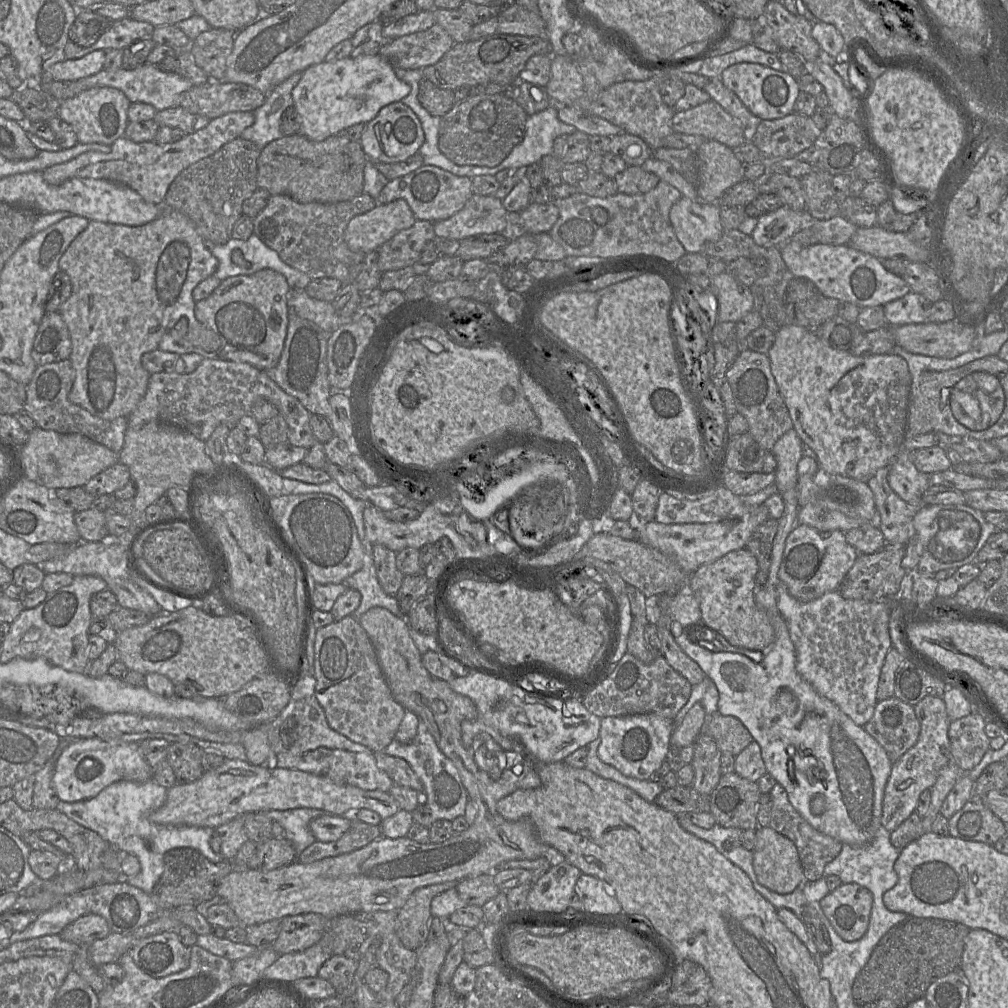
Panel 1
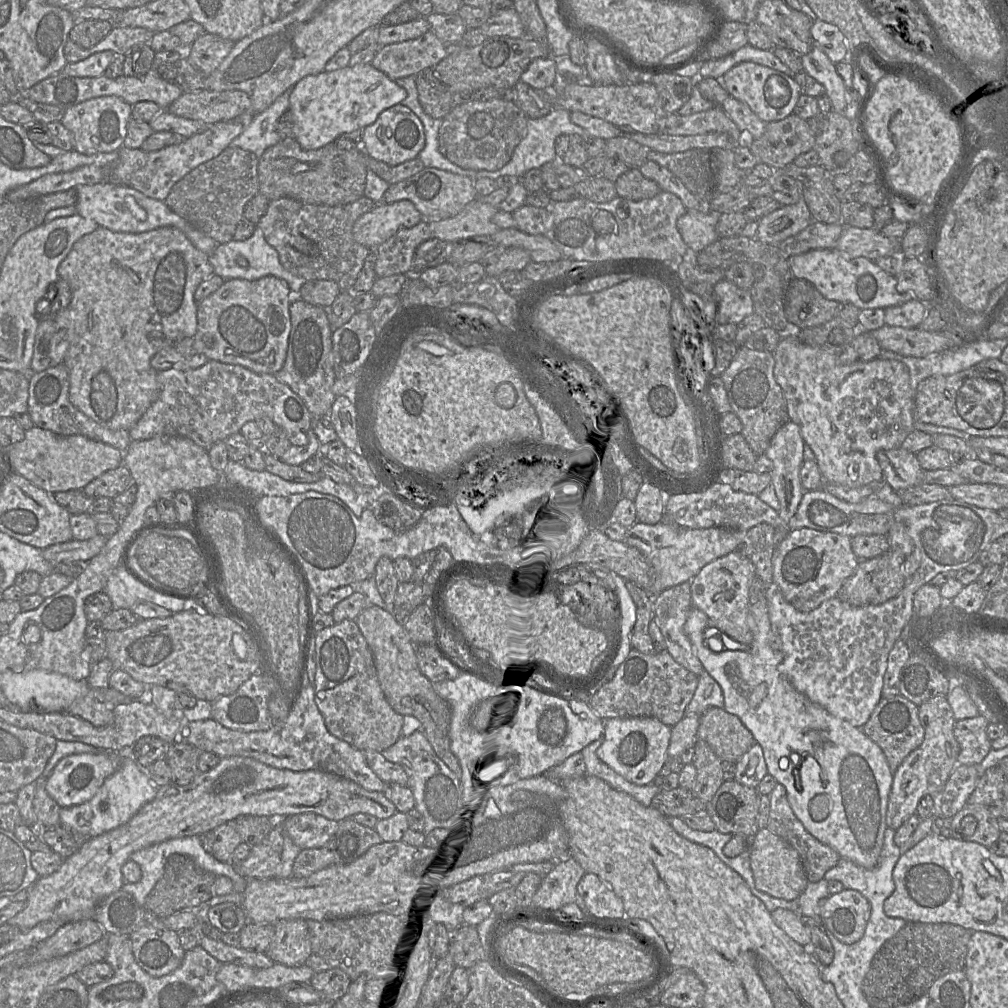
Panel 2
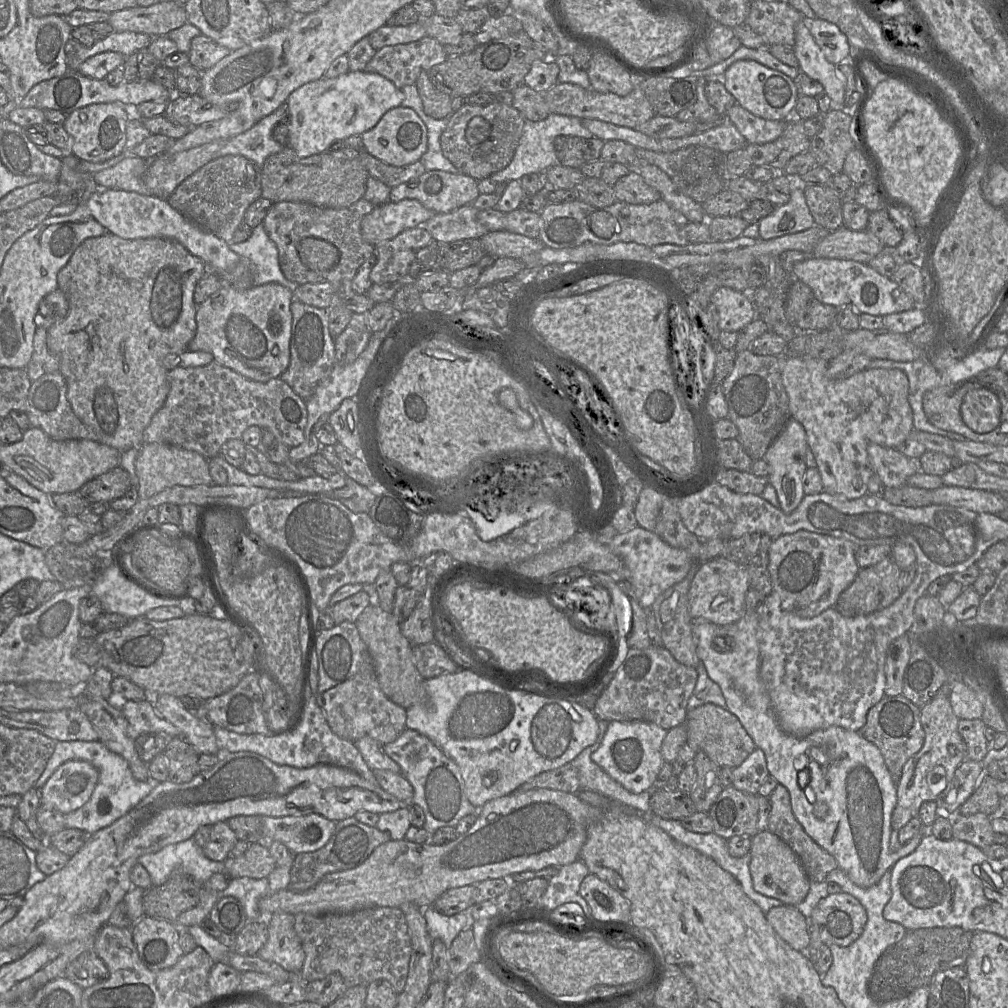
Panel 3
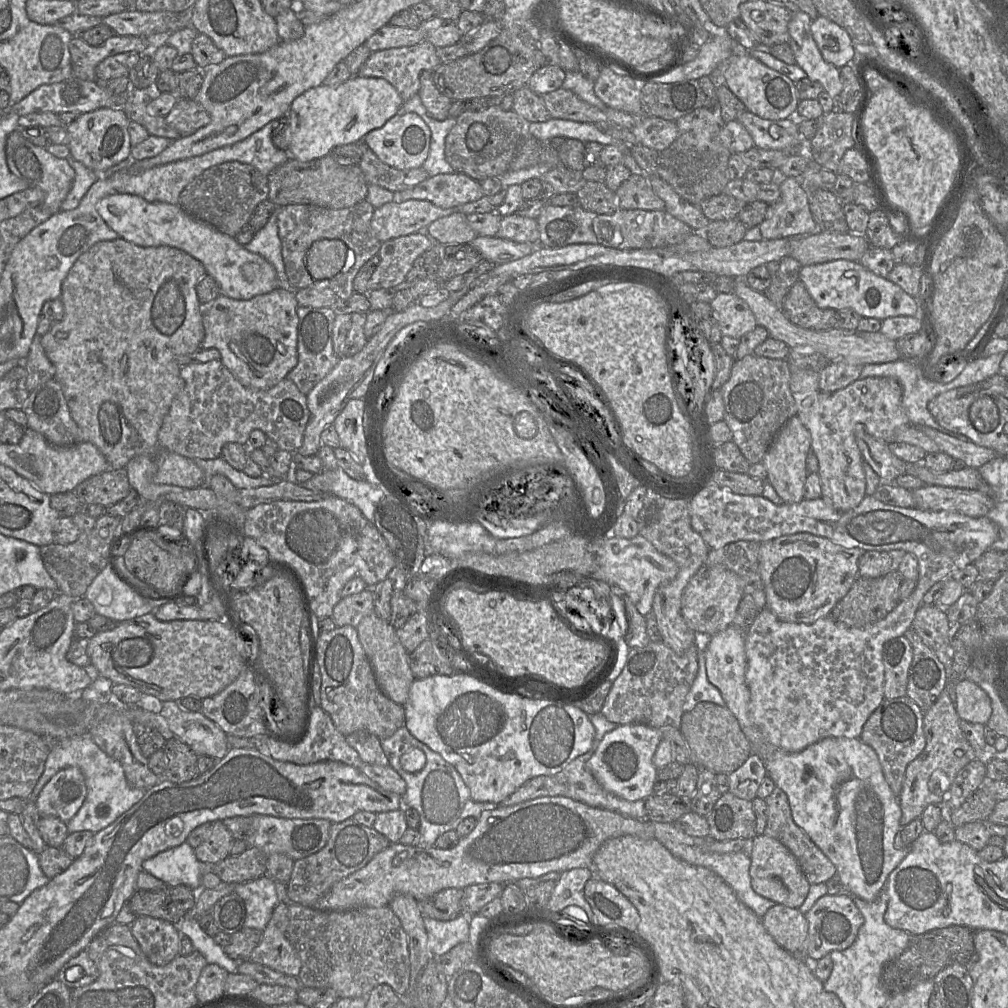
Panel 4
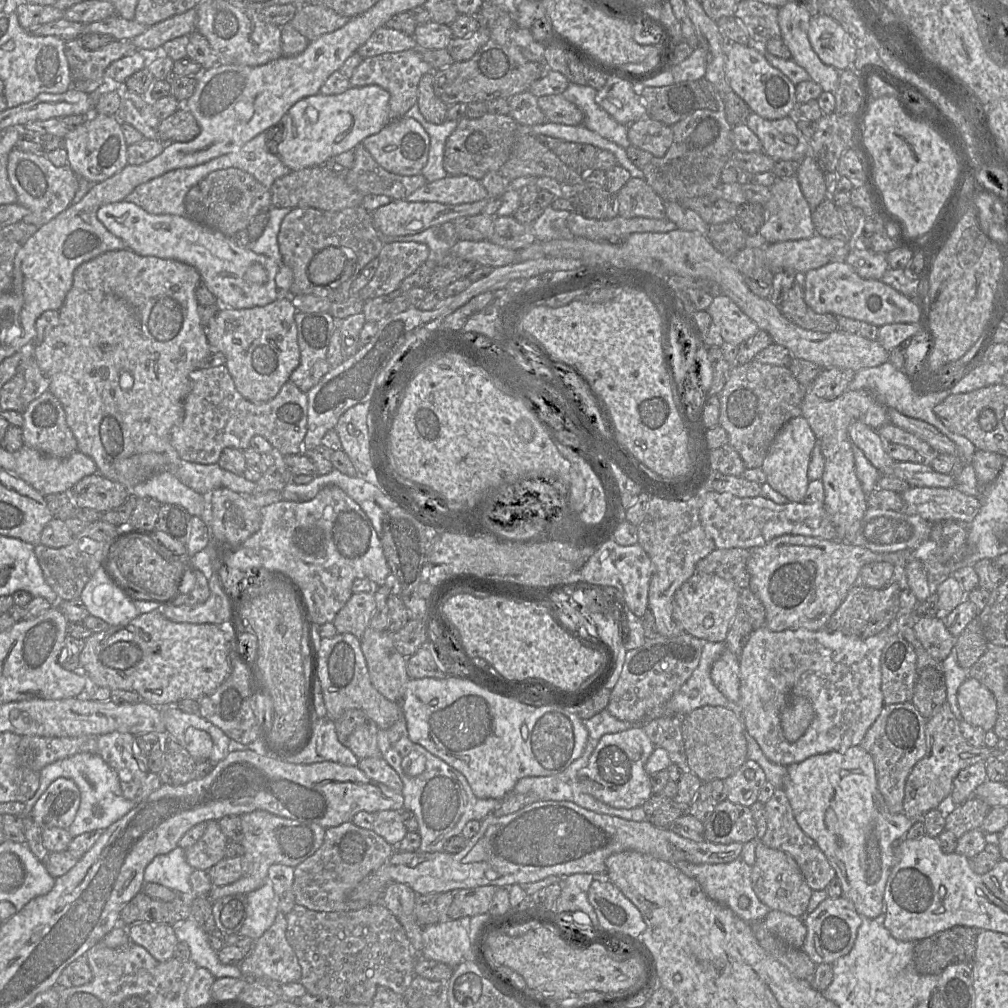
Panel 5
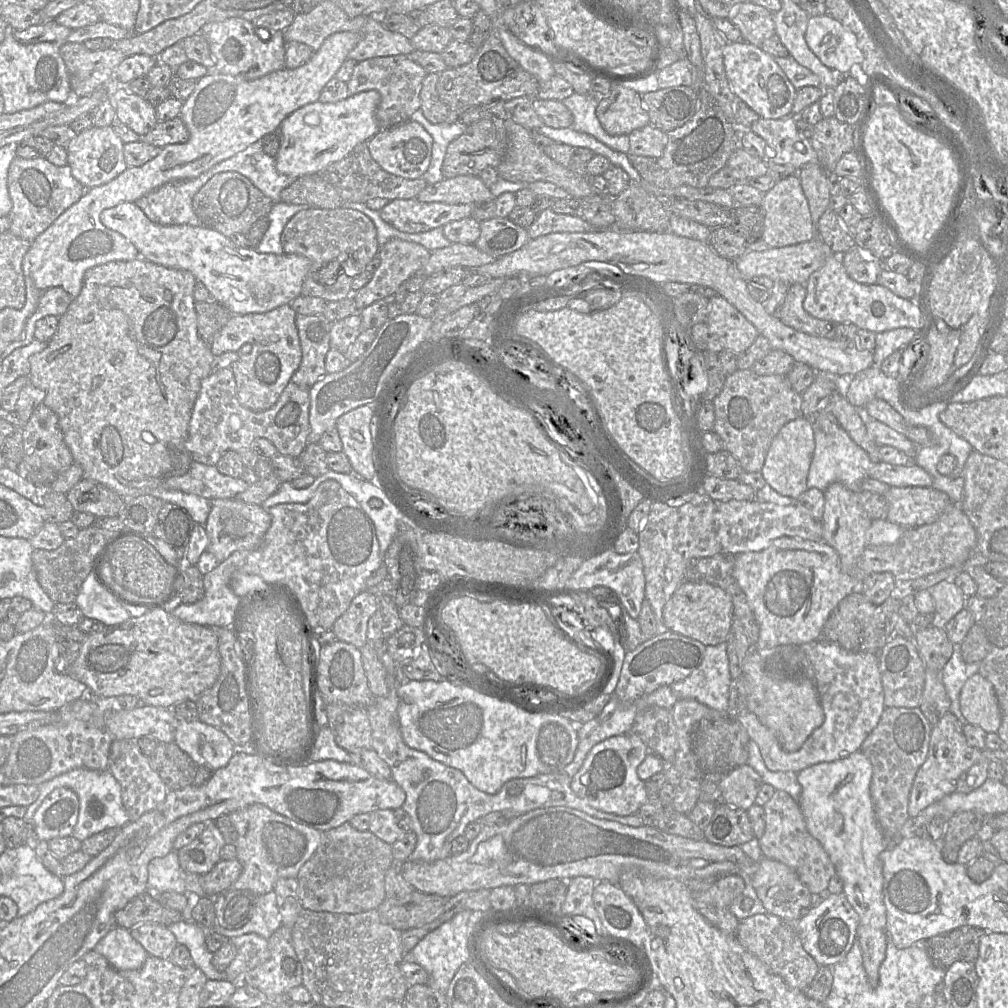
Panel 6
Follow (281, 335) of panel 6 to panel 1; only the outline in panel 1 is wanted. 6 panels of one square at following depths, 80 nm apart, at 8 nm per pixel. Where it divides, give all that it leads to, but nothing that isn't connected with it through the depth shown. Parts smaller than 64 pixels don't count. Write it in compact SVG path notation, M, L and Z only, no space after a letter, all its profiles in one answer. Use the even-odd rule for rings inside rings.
M262 269L251 275L238 275L223 281L206 299L195 303L197 320L220 338L220 348L214 352L193 345L177 330L166 333L158 349L164 352L195 353L208 359L248 363L258 369L274 367L282 354L288 329L288 292L286 278L273 269Z

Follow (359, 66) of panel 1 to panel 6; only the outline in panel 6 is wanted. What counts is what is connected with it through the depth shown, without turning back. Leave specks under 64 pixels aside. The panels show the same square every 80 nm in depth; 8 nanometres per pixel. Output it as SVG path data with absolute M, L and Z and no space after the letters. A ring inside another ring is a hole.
M368 90L338 102L317 101L295 110L280 125L282 144L276 156L277 171L296 178L317 174L329 164L349 156L355 146L368 142L381 130L376 120L380 101L378 91Z

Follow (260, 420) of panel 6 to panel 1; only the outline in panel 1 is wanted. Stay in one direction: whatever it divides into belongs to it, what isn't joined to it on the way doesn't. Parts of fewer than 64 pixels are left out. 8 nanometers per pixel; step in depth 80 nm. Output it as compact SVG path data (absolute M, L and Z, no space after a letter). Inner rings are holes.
M208 358L188 374L164 371L152 374L145 396L128 416L128 428L162 422L186 430L206 442L219 425L232 429L243 416L251 415L251 408L258 399L265 399L278 409L288 424L291 445L311 448L318 442L310 427L310 412L269 378L265 370L248 363Z

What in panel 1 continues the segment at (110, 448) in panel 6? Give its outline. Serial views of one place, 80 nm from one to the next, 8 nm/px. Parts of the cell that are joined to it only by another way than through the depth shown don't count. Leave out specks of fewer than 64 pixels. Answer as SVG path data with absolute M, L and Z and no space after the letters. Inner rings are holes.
M166 210L155 220L141 226L126 226L121 224L105 223L91 220L87 228L81 232L69 245L59 260L59 269L65 272L72 284L71 296L60 306L59 313L66 323L72 351L69 357L74 371L74 381L68 398L71 403L78 405L90 414L105 420L114 420L118 417L128 417L138 406L147 391L150 373L144 369L141 363L142 355L158 349L162 337L175 329L178 321L185 317L188 320L188 330L185 337L193 345L207 352L214 352L220 348L220 338L212 330L201 324L195 316L195 301L192 292L194 288L209 276L214 275L218 268L218 260L212 254L210 246L199 235L193 222L184 214L175 210Z

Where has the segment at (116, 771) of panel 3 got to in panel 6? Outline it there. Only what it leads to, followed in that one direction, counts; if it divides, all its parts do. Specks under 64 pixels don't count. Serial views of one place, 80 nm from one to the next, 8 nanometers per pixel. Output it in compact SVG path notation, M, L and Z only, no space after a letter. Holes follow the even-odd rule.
M77 768L63 773L51 780L39 785L37 799L27 806L23 820L31 823L35 811L43 800L56 788L65 787L73 790L79 799L79 813L77 823L73 829L72 836L83 841L86 838L110 828L122 828L130 822L129 816L122 804L121 787L109 770L98 771L85 768Z

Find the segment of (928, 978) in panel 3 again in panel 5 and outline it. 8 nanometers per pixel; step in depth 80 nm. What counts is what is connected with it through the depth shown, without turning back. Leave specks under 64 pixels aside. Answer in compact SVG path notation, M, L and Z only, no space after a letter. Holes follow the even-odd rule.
M954 926L917 941L913 949L913 968L919 975L939 976L949 965L958 963L971 964L976 951L977 937L981 931L984 930L967 926Z

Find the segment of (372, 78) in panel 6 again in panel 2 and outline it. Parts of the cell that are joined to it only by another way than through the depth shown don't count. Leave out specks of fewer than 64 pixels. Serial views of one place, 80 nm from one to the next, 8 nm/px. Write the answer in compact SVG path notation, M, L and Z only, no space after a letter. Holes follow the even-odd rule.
M428 30L418 38L381 47L371 64L396 80L423 73L443 60L448 52L449 46Z

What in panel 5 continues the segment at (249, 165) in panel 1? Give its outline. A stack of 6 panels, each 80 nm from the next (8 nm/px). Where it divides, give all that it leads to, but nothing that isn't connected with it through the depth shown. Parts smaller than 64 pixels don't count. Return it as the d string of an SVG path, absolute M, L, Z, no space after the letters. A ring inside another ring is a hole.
M226 168L209 173L194 185L184 197L188 217L231 237L247 229L251 220L261 211L272 206L270 189L257 181L251 174L238 168Z

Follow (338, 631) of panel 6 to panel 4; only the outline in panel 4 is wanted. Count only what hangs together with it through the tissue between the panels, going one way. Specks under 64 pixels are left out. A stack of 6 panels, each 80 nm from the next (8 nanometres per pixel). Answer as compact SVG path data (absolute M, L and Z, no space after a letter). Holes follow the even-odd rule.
M371 588L343 597L333 608L332 619L337 627L350 625L357 628L360 621L374 612L374 595Z

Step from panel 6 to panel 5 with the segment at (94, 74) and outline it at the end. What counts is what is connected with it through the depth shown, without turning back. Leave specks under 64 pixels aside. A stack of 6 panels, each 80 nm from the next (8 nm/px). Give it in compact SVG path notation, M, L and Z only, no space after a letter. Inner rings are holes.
M79 38L67 41L64 52L69 64L72 87L87 94L106 83L105 71L114 61L137 51L131 40L116 40L97 49L86 49Z

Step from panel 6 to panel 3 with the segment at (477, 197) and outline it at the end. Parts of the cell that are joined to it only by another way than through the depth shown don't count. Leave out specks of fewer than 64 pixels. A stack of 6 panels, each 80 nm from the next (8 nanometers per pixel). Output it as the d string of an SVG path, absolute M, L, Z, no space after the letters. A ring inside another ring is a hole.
M426 170L420 176L390 190L390 202L415 199L435 214L472 205L480 195L478 181L463 173Z

